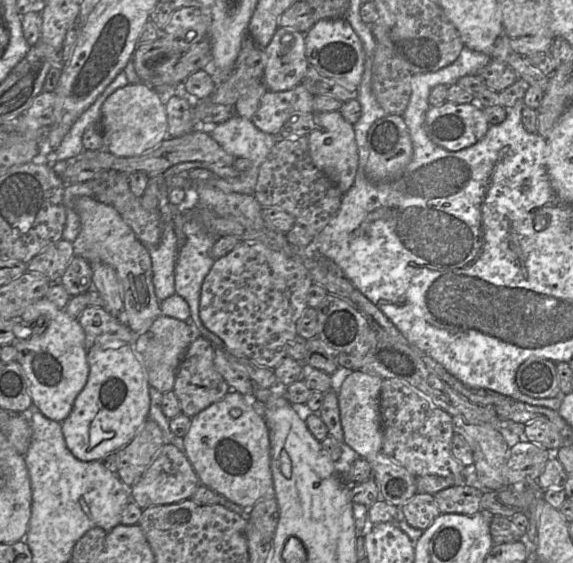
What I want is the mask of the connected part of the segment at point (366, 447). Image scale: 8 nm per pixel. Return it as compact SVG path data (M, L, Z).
M355 370L349 374L338 393L344 443L352 448L360 458L375 457L382 452L383 431L380 411L380 397L383 379L379 376Z

